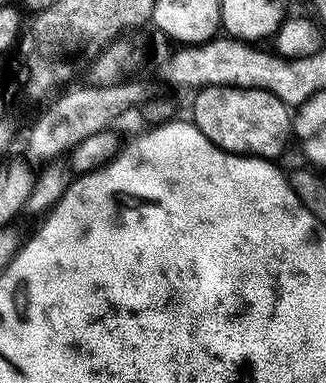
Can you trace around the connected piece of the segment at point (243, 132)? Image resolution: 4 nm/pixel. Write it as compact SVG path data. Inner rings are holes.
M211 84L202 87L193 100L191 122L215 146L238 156L277 158L291 144L291 108L275 93L265 89L225 87Z

